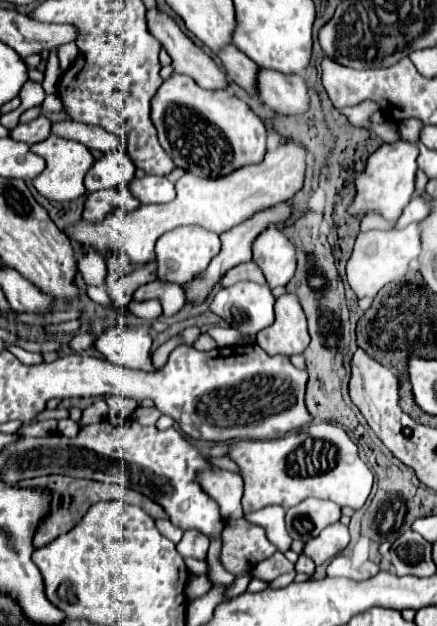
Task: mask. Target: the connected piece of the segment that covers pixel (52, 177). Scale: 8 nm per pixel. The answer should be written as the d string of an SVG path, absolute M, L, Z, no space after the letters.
M51 134L47 140L33 144L31 152L45 158L45 170L31 182L41 196L45 196L47 200L57 200L57 202L73 202L87 192L83 184L83 176L91 168L93 156L81 142L65 140Z

